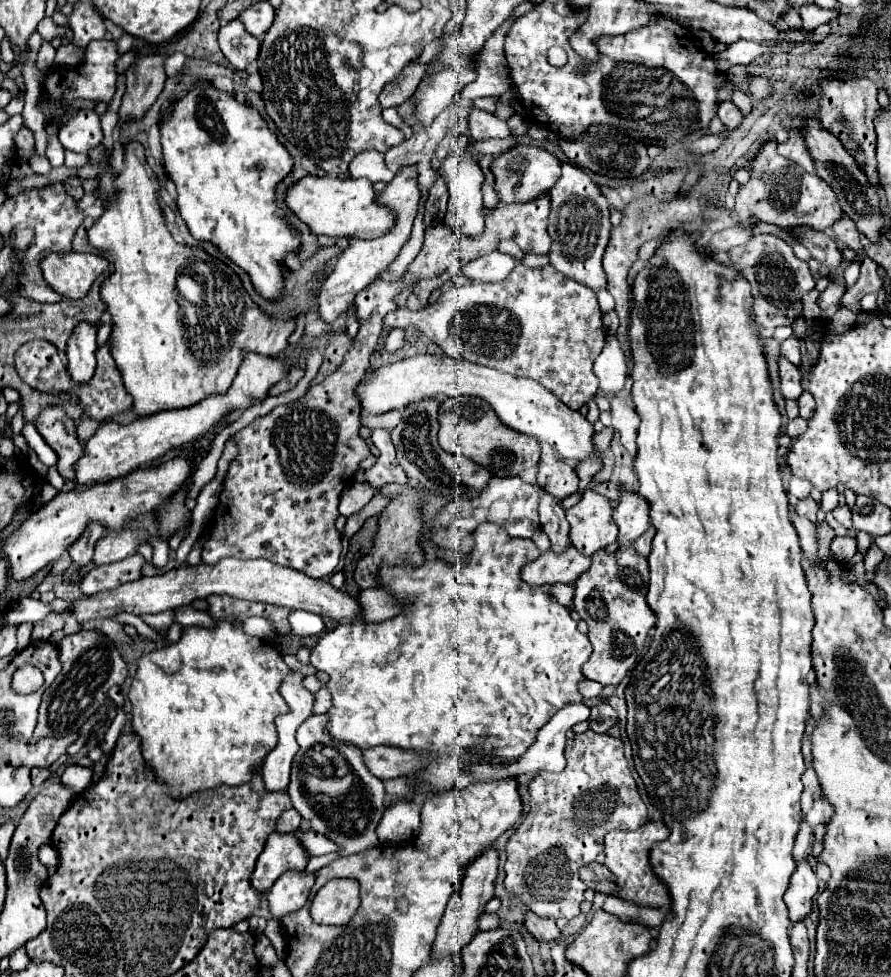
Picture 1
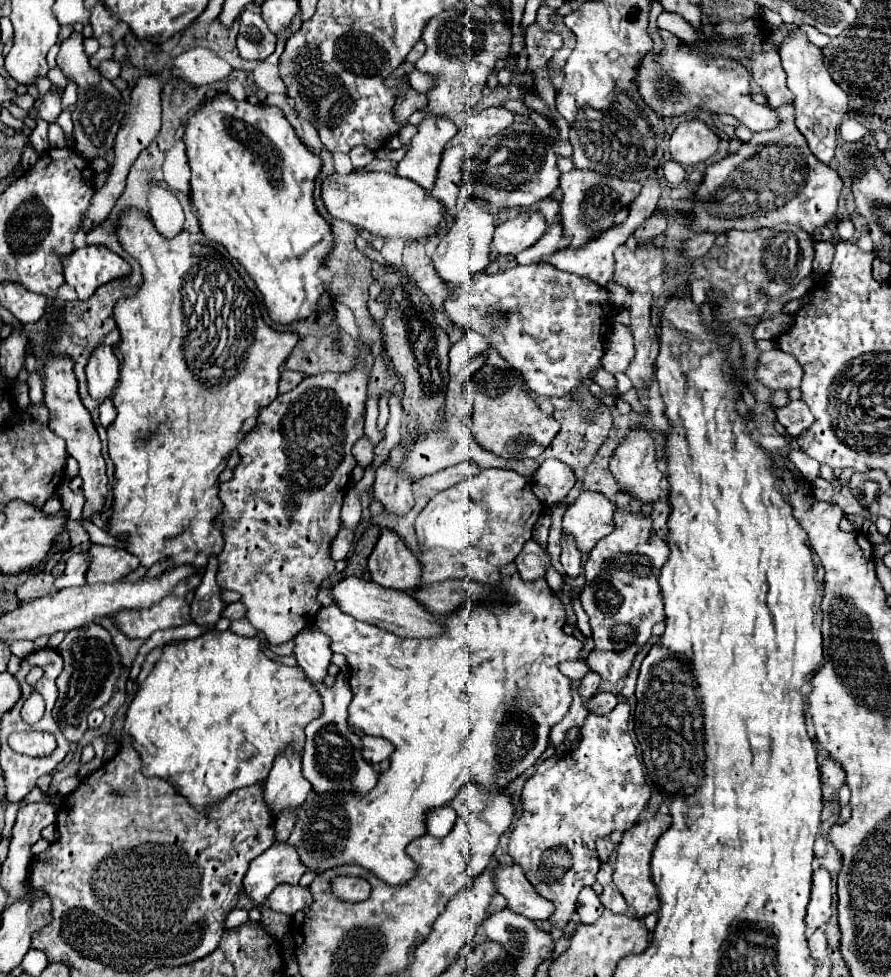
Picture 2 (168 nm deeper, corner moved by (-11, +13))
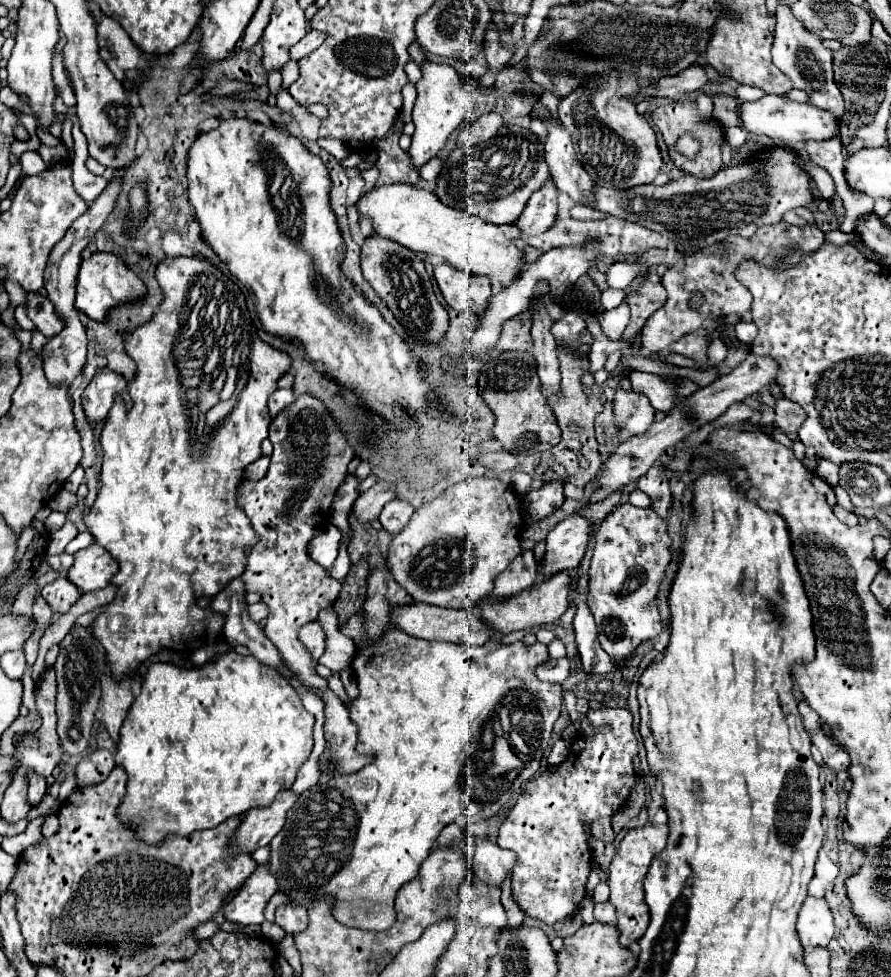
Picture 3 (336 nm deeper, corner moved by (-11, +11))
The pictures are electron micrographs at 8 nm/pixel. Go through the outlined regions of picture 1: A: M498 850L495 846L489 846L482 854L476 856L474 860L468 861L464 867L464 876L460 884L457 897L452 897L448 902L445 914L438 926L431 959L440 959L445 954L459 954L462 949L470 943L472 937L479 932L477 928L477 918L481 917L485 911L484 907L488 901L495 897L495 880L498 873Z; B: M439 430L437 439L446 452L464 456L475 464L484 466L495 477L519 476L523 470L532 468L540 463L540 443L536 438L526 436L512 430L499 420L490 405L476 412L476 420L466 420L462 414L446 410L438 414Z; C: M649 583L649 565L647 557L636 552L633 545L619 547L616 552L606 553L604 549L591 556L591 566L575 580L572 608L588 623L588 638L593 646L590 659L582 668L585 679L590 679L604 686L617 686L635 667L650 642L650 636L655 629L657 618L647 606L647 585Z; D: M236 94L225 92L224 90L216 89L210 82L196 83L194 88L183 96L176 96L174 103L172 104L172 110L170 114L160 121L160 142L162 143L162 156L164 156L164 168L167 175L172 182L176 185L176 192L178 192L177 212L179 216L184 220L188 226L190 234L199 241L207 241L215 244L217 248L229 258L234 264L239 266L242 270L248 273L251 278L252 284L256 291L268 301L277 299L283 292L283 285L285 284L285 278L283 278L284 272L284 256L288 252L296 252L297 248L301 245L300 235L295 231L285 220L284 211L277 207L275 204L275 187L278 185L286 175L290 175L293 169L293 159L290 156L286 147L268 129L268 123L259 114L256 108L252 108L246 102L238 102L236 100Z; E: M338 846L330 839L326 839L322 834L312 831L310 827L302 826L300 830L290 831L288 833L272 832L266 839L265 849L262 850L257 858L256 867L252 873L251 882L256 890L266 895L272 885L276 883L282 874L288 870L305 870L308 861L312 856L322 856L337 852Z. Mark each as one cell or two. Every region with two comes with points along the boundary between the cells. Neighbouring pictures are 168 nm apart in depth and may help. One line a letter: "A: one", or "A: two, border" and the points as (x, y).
A: one
B: one
C: one
D: one
E: two, border (299, 830), (298, 842), (311, 856)

